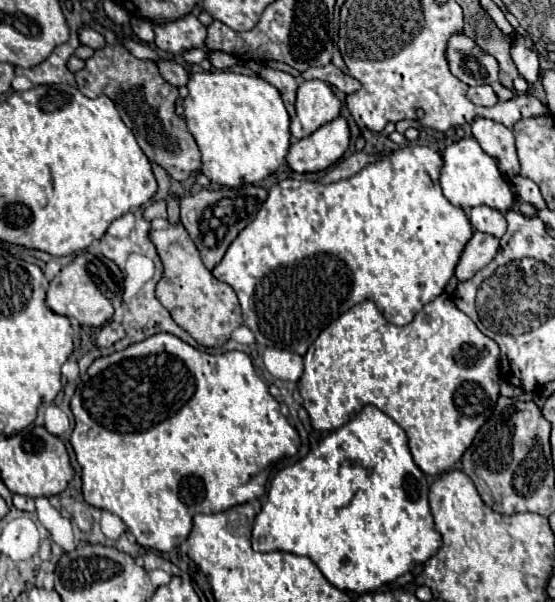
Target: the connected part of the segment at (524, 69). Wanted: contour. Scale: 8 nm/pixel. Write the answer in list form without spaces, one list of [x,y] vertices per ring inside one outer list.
[[[515,34],[511,38],[511,58],[519,70],[519,74],[529,82],[537,82],[539,80],[539,60],[537,60],[537,52],[531,50],[529,46],[525,46],[525,38],[521,34]]]

